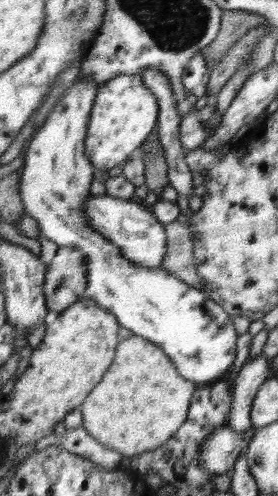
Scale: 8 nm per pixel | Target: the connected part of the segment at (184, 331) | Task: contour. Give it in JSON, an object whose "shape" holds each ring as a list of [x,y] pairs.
{"shape":[[[78,78],[75,84],[68,88],[62,100],[52,108],[44,124],[36,130],[34,138],[30,140],[20,178],[20,194],[25,214],[32,216],[38,222],[42,236],[56,242],[59,247],[72,246],[85,255],[86,270],[89,275],[89,284],[86,285],[85,290],[87,300],[110,311],[120,325],[131,330],[134,335],[157,343],[172,359],[182,377],[202,386],[202,382],[210,382],[224,376],[234,362],[238,336],[234,332],[231,316],[226,314],[222,306],[213,302],[204,291],[191,287],[189,283],[167,272],[163,267],[148,268],[138,263],[132,264],[132,261],[122,254],[121,247],[110,239],[102,237],[102,233],[98,233],[96,229],[92,229],[86,218],[84,202],[90,198],[90,184],[94,182],[95,167],[86,157],[85,140],[98,88],[95,83],[88,83],[87,79]]]}

